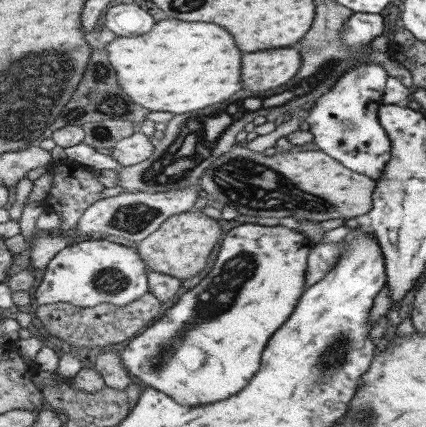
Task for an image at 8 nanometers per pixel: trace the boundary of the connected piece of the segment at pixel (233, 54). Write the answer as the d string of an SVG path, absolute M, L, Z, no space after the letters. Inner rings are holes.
M164 19L143 35L115 37L105 45L105 51L120 91L149 111L187 113L226 100L241 89L241 53L235 51L231 35L219 25Z

